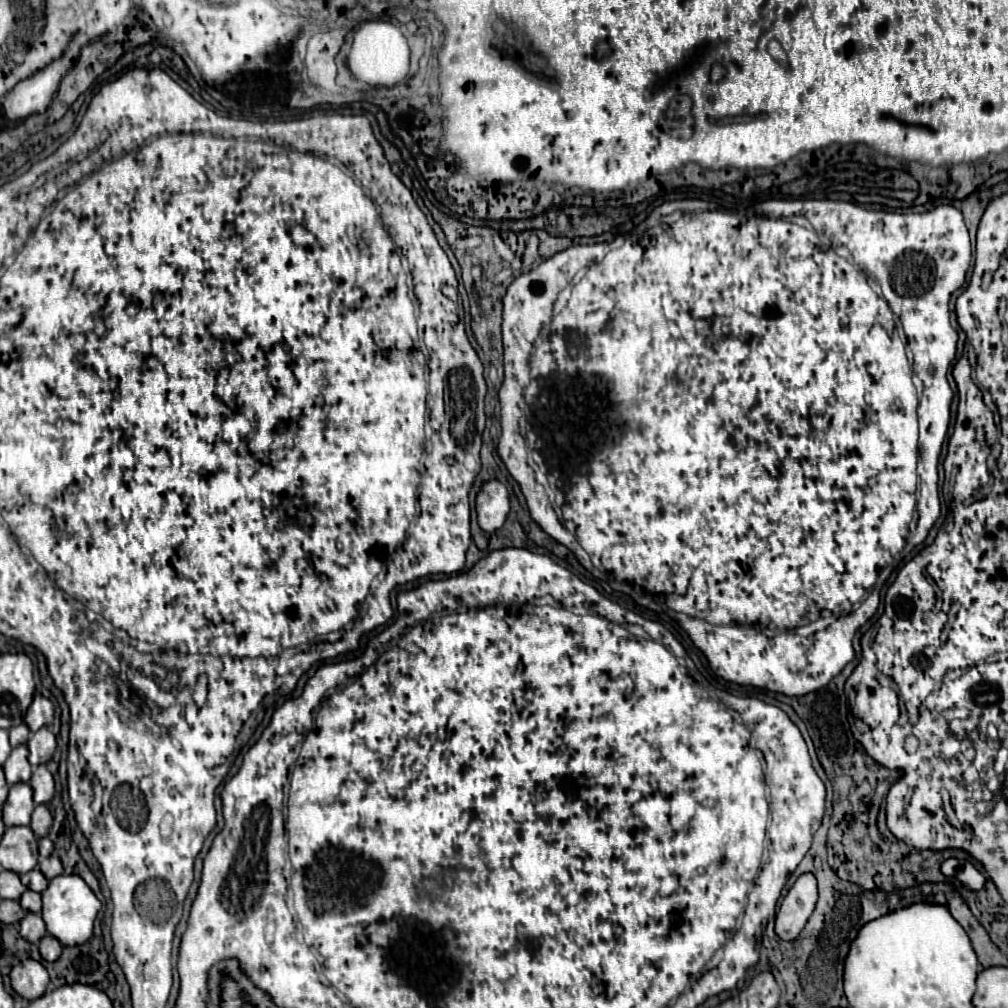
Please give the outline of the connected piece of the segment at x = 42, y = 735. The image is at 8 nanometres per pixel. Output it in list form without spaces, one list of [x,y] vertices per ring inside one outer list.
[[[42,728],[38,732],[34,732],[28,740],[28,748],[30,748],[30,764],[36,768],[38,764],[46,764],[54,752],[56,752],[56,736],[48,730]]]

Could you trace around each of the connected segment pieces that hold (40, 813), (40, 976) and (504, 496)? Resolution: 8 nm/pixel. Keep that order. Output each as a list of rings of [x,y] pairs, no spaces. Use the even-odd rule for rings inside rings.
[[[36,806],[34,814],[32,814],[32,822],[30,822],[30,828],[34,830],[34,834],[40,838],[40,836],[46,836],[48,830],[52,826],[52,814],[48,810],[48,806]]]
[[[32,958],[22,960],[18,966],[12,968],[10,980],[12,980],[12,988],[26,1000],[40,998],[50,982],[46,968]]]
[[[498,480],[486,482],[480,494],[476,496],[476,512],[478,512],[478,524],[482,530],[492,532],[502,528],[510,512],[510,496],[506,486],[500,484]]]

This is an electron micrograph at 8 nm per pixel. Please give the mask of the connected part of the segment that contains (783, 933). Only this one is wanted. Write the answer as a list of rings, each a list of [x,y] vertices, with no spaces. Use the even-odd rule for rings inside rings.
[[[802,874],[784,896],[776,914],[776,934],[782,940],[794,940],[814,912],[818,886],[814,874]]]

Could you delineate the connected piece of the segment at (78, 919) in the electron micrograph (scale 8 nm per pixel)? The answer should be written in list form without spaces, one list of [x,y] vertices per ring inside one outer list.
[[[62,874],[58,878],[52,878],[48,888],[42,892],[42,918],[46,922],[48,932],[58,938],[64,946],[78,946],[84,944],[92,936],[94,920],[100,910],[100,900],[90,890],[90,886],[76,874]]]

